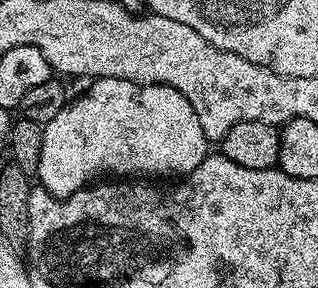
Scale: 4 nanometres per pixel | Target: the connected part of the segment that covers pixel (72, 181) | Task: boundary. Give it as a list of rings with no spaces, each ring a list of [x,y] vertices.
[[[95,79],[89,86],[90,88],[75,103],[74,100],[67,102],[66,108],[60,113],[56,113],[56,117],[52,117],[52,121],[45,123],[42,128],[43,148],[40,152],[40,163],[36,179],[42,188],[48,193],[52,193],[57,199],[66,199],[72,193],[82,190],[83,187],[99,177],[150,177],[146,175],[185,177],[192,173],[192,169],[196,169],[196,165],[200,165],[200,161],[206,159],[208,140],[204,137],[204,129],[200,129],[200,120],[196,118],[196,109],[192,109],[192,105],[188,101],[188,97],[184,97],[184,93],[159,83],[133,83],[127,79]]]

